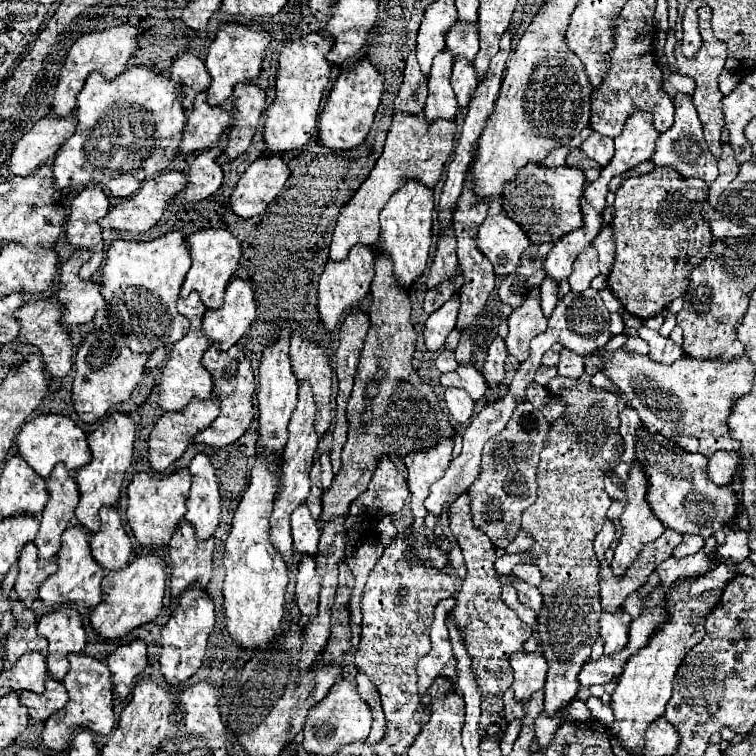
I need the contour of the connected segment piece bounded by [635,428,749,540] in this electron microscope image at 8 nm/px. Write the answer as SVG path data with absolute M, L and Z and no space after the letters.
M645 428L637 430L635 452L649 480L647 502L667 528L673 528L681 534L699 534L705 540L721 528L731 528L733 532L749 532L749 518L745 510L741 516L737 516L737 510L743 508L743 504L735 498L731 486L717 486L709 480L705 456L681 452L681 448L677 448L673 442L665 440L661 434L645 432Z

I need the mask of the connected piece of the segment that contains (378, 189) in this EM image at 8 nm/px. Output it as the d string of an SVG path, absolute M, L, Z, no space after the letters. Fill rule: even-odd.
M397 112L393 116L381 158L377 160L369 178L359 186L355 196L339 212L333 238L331 238L331 246L329 246L329 260L345 260L345 256L357 242L373 244L377 240L379 212L387 204L389 196L397 192L409 178L415 178L423 182L425 186L433 188L439 182L443 166L453 152L453 140L455 140L453 120L435 120L429 124L423 112L419 114Z

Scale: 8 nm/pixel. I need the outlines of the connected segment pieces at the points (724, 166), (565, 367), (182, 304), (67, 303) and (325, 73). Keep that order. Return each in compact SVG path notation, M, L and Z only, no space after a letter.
M729 144L723 146L723 152L719 156L719 176L717 180L709 186L709 194L721 194L729 184L731 180L739 174L739 164L735 162L735 156L733 156L733 150Z
M561 350L561 360L557 364L557 374L559 376L567 376L567 378L581 378L581 374L585 372L583 368L583 356L579 356L577 352L569 352L569 350Z
M193 294L187 298L179 298L177 310L191 322L191 326L189 326L189 332L173 346L173 350L163 366L163 378L159 384L159 402L157 402L163 412L181 412L193 398L199 398L199 400L211 398L211 390L213 390L209 372L205 372L205 368L201 368L203 352L209 348L209 340L205 340L205 336L201 336L201 318L205 314L205 306L201 304L201 300L197 300L197 294Z
M77 250L73 256L61 264L59 268L59 290L57 300L63 308L61 324L85 324L91 322L95 312L105 306L105 300L101 296L101 286L93 282L85 282L79 278L79 268L89 260L89 252Z
M311 32L293 40L281 50L275 78L275 100L269 106L263 124L263 154L273 156L289 150L299 150L317 132L317 114L331 72L331 64L325 56L331 46L333 42L329 36L323 36L321 32Z

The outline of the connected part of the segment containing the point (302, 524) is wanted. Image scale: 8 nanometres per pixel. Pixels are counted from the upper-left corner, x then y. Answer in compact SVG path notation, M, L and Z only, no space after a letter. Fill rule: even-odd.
M301 504L291 514L291 534L293 534L293 546L297 548L297 552L309 554L309 556L313 556L317 552L317 542L319 542L321 530L305 504Z

